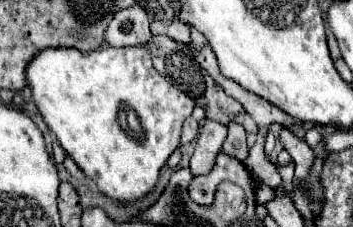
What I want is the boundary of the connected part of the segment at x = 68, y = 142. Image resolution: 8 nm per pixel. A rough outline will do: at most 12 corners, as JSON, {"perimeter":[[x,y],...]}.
{"perimeter":[[143,46],[27,66],[63,150],[117,202],[155,188],[195,108]]}

